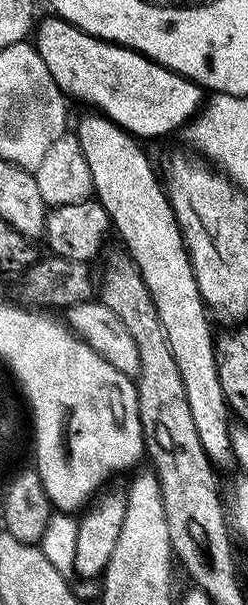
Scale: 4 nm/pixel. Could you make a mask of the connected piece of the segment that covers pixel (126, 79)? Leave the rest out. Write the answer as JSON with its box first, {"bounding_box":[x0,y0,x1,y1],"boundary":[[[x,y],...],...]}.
{"bounding_box":[33,17,205,140],"boundary":[[[50,17],[38,19],[33,30],[33,45],[41,60],[45,60],[49,76],[53,76],[68,99],[84,102],[87,108],[104,114],[140,140],[163,138],[174,130],[182,131],[199,113],[205,101],[205,90],[192,78],[178,74],[129,46],[94,38],[63,18]]]}

